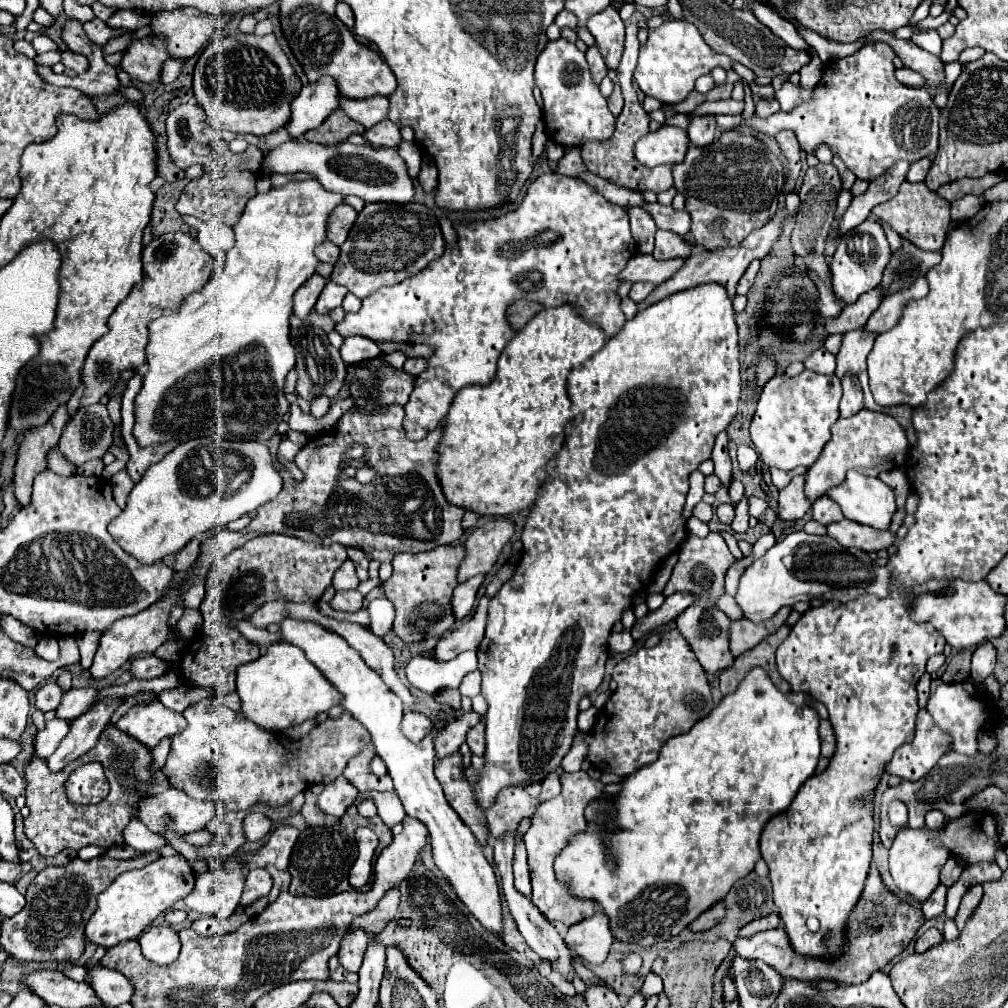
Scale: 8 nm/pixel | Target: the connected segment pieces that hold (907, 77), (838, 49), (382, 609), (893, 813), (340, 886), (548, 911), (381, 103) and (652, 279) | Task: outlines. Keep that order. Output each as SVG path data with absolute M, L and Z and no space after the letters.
M903 67L902 70L896 70L896 78L912 88L922 88L925 86L925 80L917 73L909 68Z
M798 28L798 32L800 32L800 34L804 36L804 40L816 50L817 56L825 65L846 56L850 56L865 45L865 37L860 38L853 43L843 44L826 40L826 38L821 37L812 30L808 30L808 28Z
M384 590L380 594L380 598L372 600L368 604L368 612L372 616L372 624L370 624L370 630L378 636L378 638L384 638L386 632L392 628L392 622L394 622L394 606L392 602L386 598Z
M898 800L892 802L888 816L890 816L890 822L892 822L894 826L904 826L904 824L906 824L906 818L908 818L908 816L906 816L906 808L904 808L904 804L900 804Z
M350 808L346 812L344 818L340 818L340 822L336 826L330 828L306 828L304 832L300 832L298 842L294 846L292 858L290 858L290 868L288 872L292 874L292 884L290 884L290 894L294 896L330 896L330 894L338 894L344 890L352 890L352 886L348 884L348 874L352 864L358 858L358 846L354 840L354 830L358 826L368 826L374 828L376 836L379 838L379 845L376 849L373 859L376 859L383 848L392 842L392 834L386 828L386 824L382 822L379 816L373 818L363 818L356 814L354 808Z
M584 770L574 774L560 774L562 792L556 800L548 800L538 806L536 816L532 818L532 826L524 836L524 844L528 850L528 866L530 866L530 878L532 878L532 904L550 920L550 922L562 922L564 926L574 926L576 922L590 918L598 912L598 904L592 900L576 900L568 894L568 888L560 884L554 876L554 858L558 856L560 848L564 848L566 840L578 832L582 832L588 822L584 818L584 808L602 796L604 784L598 780L592 780Z
M370 96L368 100L340 98L340 108L364 128L372 128L380 120L388 118L388 100L384 96Z
M636 254L628 260L626 268L620 272L620 282L650 282L650 284L662 284L668 280L676 270L680 270L684 264L682 258L676 260L654 260L648 254Z

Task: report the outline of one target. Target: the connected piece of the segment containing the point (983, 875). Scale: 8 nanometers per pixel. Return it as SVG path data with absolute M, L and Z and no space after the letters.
M978 862L972 866L966 866L962 876L948 888L948 902L946 902L946 918L954 918L956 910L960 906L960 900L968 888L974 884L984 884L990 880L998 880L1002 876L1002 870L998 868L996 862Z

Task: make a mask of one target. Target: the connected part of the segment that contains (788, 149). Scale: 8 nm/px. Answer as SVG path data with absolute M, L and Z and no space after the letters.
M782 130L774 136L774 140L778 142L780 146L780 152L786 156L788 160L788 166L786 166L786 176L788 176L788 182L786 182L784 189L778 196L778 210L780 211L785 207L785 197L790 192L796 192L796 180L800 176L800 146L798 146L798 140L796 136L792 136L792 132L788 130Z

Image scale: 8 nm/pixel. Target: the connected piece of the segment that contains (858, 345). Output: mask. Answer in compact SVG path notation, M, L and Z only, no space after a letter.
M852 330L852 332L844 332L842 336L842 348L836 356L838 368L836 368L836 376L844 376L846 372L852 372L860 378L864 396L866 396L866 408L868 410L876 410L876 402L872 400L870 388L868 388L868 374L866 374L866 356L872 350L872 344L876 340L876 334L872 332L860 332L860 330Z

